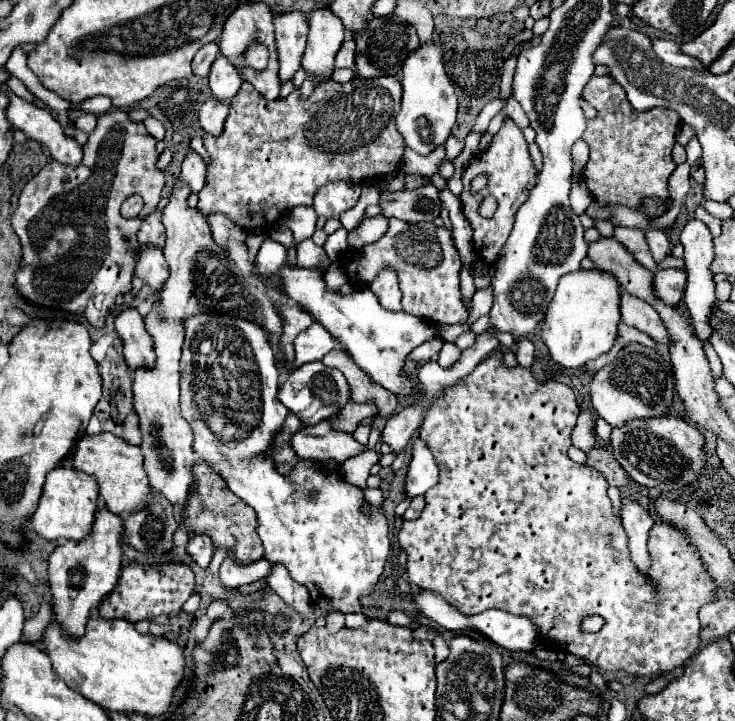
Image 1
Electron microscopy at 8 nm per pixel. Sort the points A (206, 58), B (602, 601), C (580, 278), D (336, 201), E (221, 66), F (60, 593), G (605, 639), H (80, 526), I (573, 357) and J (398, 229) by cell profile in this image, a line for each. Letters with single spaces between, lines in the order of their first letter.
A
B G
C I
D
E
F
H
J

